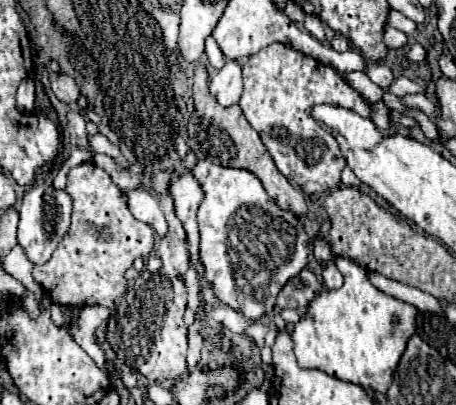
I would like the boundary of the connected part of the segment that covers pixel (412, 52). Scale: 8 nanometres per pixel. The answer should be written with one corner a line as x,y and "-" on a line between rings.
410,44
408,52
406,52
406,58
408,58
408,62
422,64
422,62
426,62
426,50
420,44

